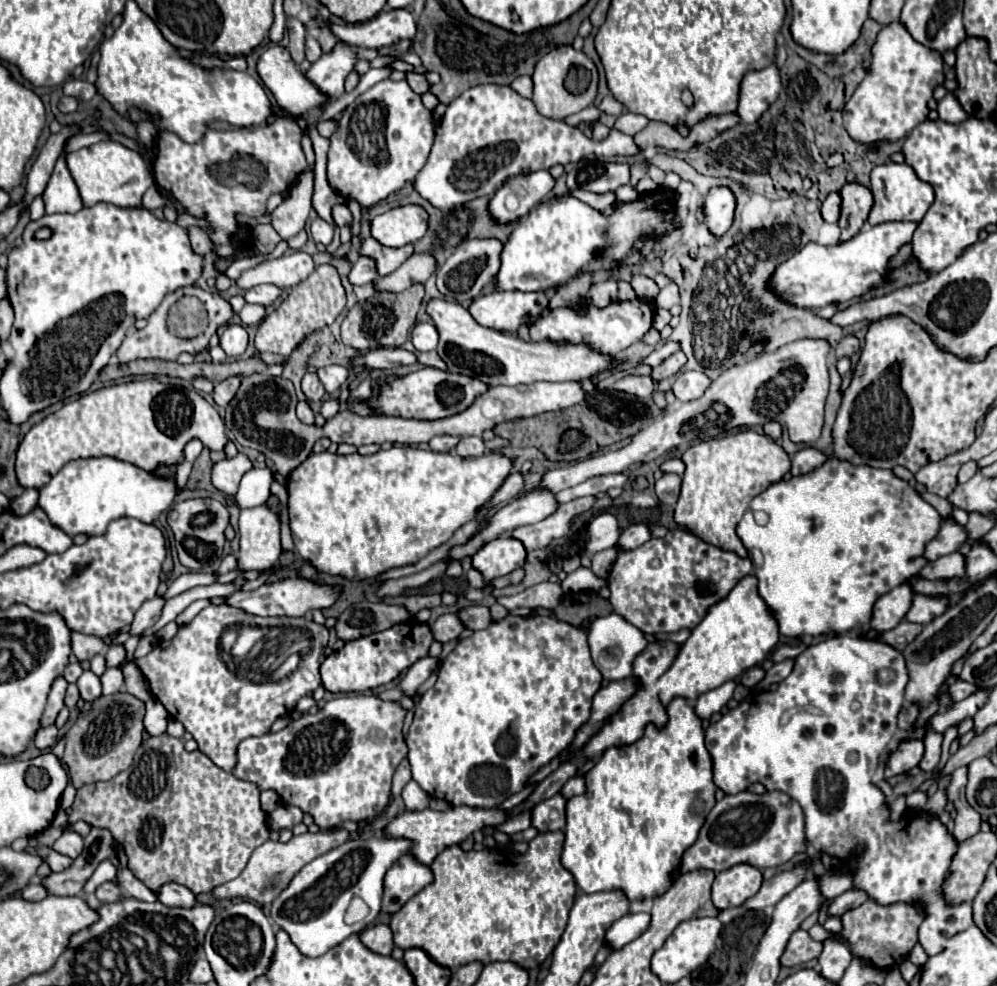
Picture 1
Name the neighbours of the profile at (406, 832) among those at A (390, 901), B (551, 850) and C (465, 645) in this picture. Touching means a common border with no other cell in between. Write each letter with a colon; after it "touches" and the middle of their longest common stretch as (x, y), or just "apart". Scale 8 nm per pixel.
A: touches (417, 860)
B: touches (442, 850)
C: touches (473, 806)

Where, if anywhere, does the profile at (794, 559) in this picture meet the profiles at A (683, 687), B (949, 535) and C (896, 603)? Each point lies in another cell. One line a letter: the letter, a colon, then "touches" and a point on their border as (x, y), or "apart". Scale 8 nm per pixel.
A: touches (766, 606)
B: touches (928, 542)
C: touches (880, 596)

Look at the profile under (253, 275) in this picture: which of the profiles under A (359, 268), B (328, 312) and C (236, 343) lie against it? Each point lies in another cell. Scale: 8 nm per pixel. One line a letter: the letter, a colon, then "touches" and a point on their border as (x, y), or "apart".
A: apart
B: touches (302, 280)
C: apart

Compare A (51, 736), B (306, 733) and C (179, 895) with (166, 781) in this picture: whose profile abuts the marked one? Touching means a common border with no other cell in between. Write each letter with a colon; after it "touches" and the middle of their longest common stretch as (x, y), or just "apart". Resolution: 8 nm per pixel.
A: apart
B: touches (246, 780)
C: touches (179, 884)

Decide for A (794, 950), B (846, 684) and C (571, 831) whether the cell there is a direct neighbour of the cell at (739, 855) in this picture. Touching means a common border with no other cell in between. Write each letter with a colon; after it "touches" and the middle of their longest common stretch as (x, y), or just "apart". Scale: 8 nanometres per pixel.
A: apart
B: touches (799, 806)
C: touches (695, 839)

